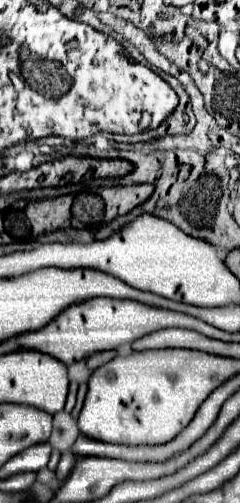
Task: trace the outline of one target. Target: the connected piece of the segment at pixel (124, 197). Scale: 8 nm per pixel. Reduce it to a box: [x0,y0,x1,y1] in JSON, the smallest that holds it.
[104,185,154,221]

